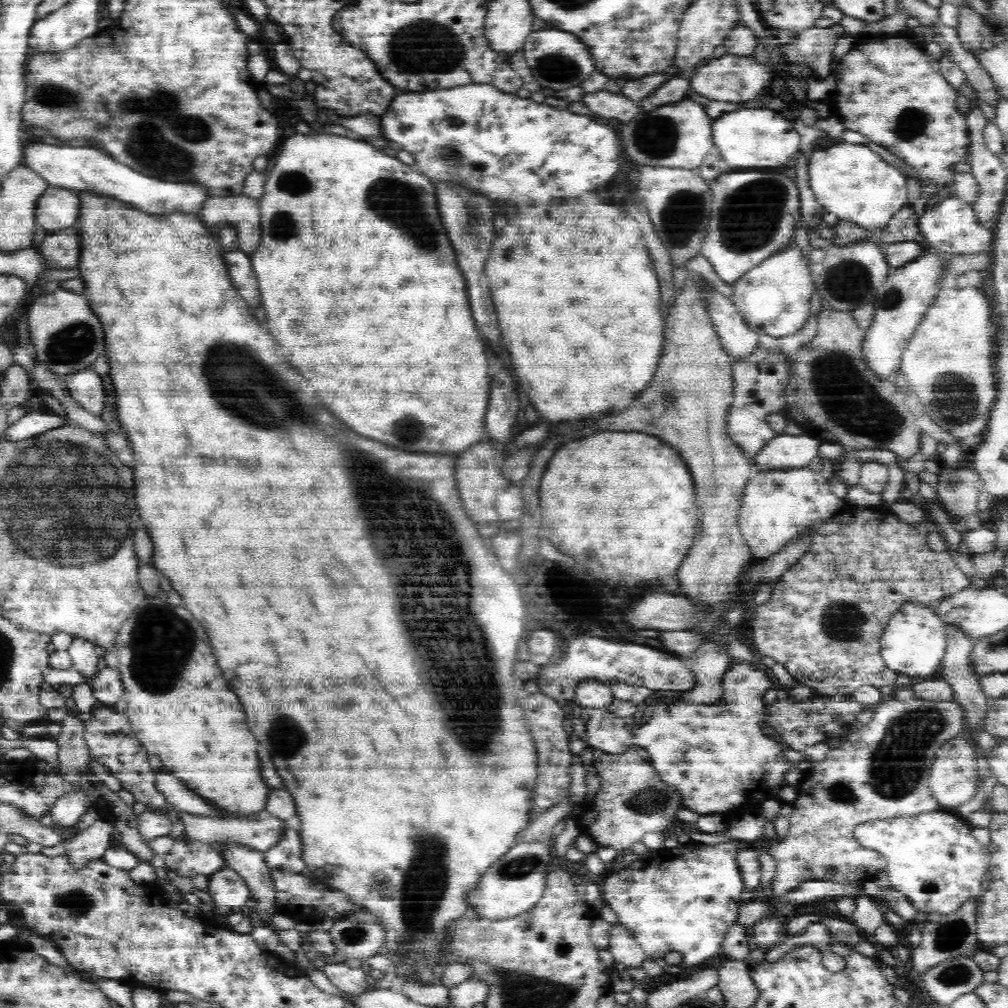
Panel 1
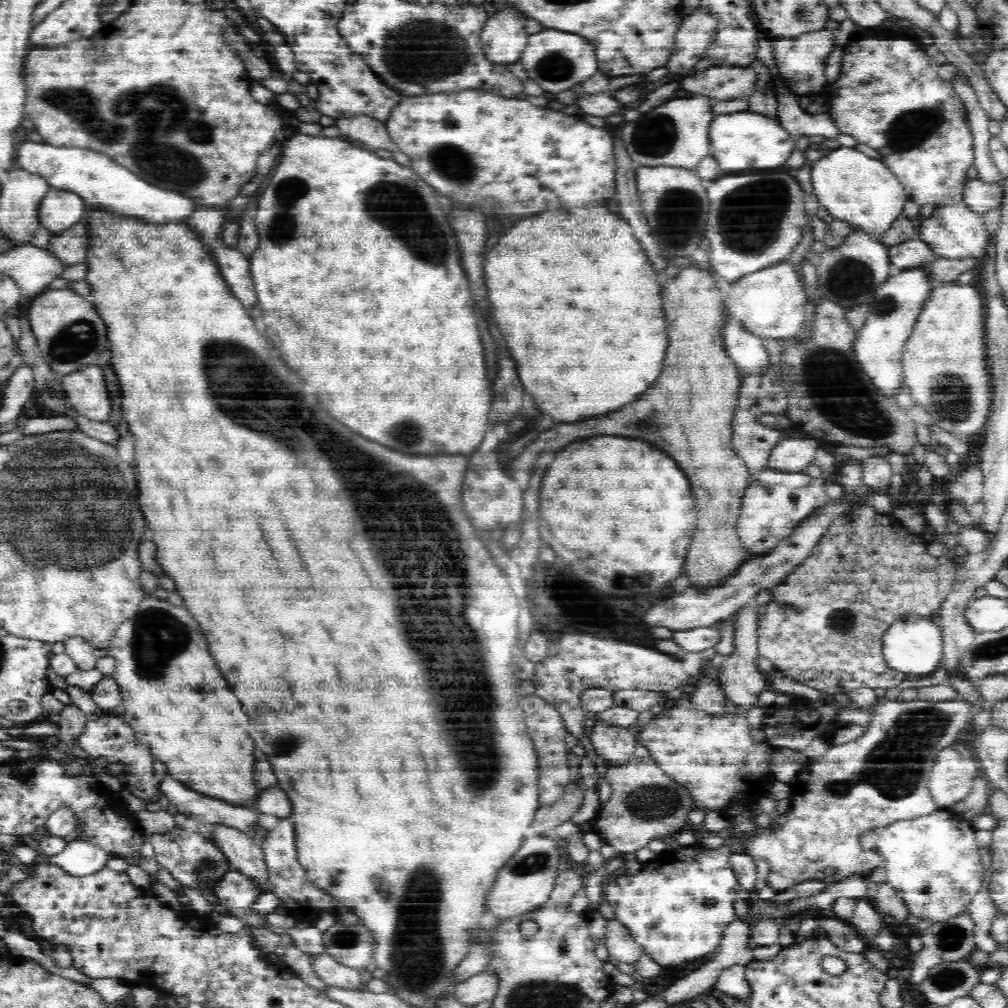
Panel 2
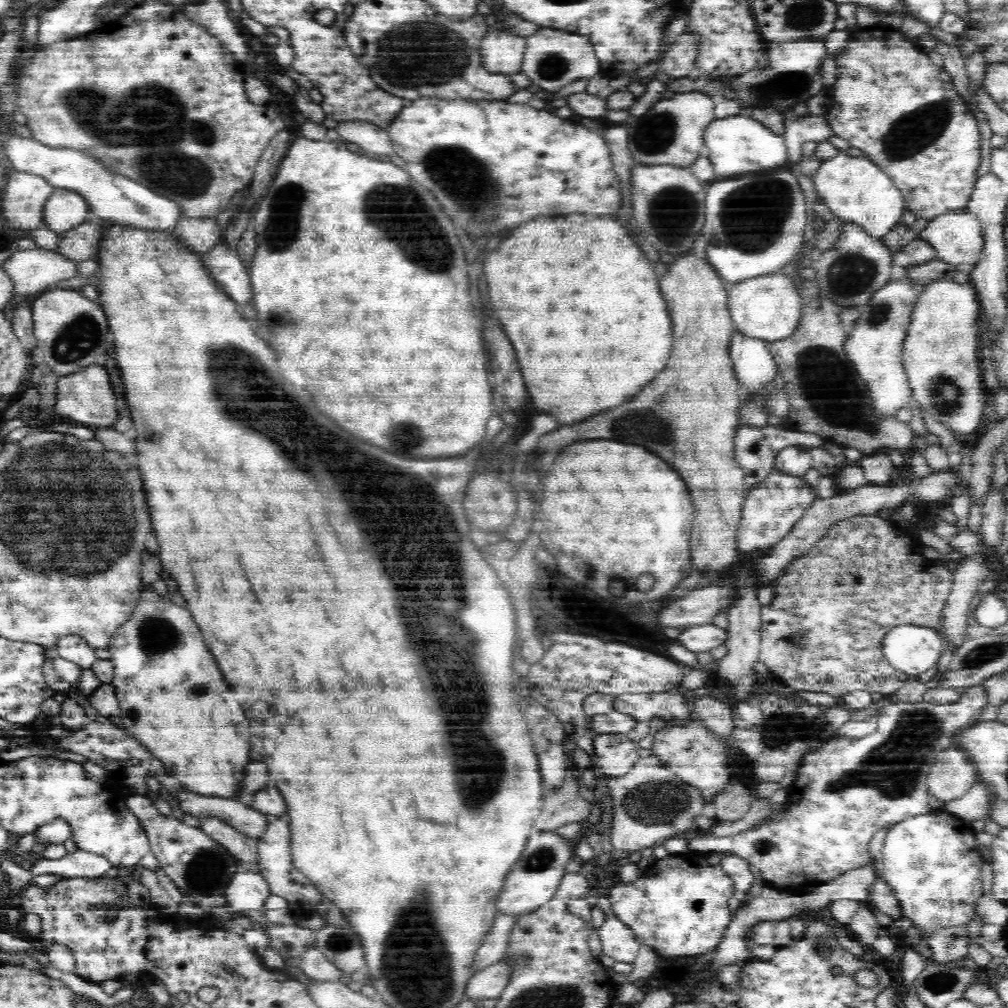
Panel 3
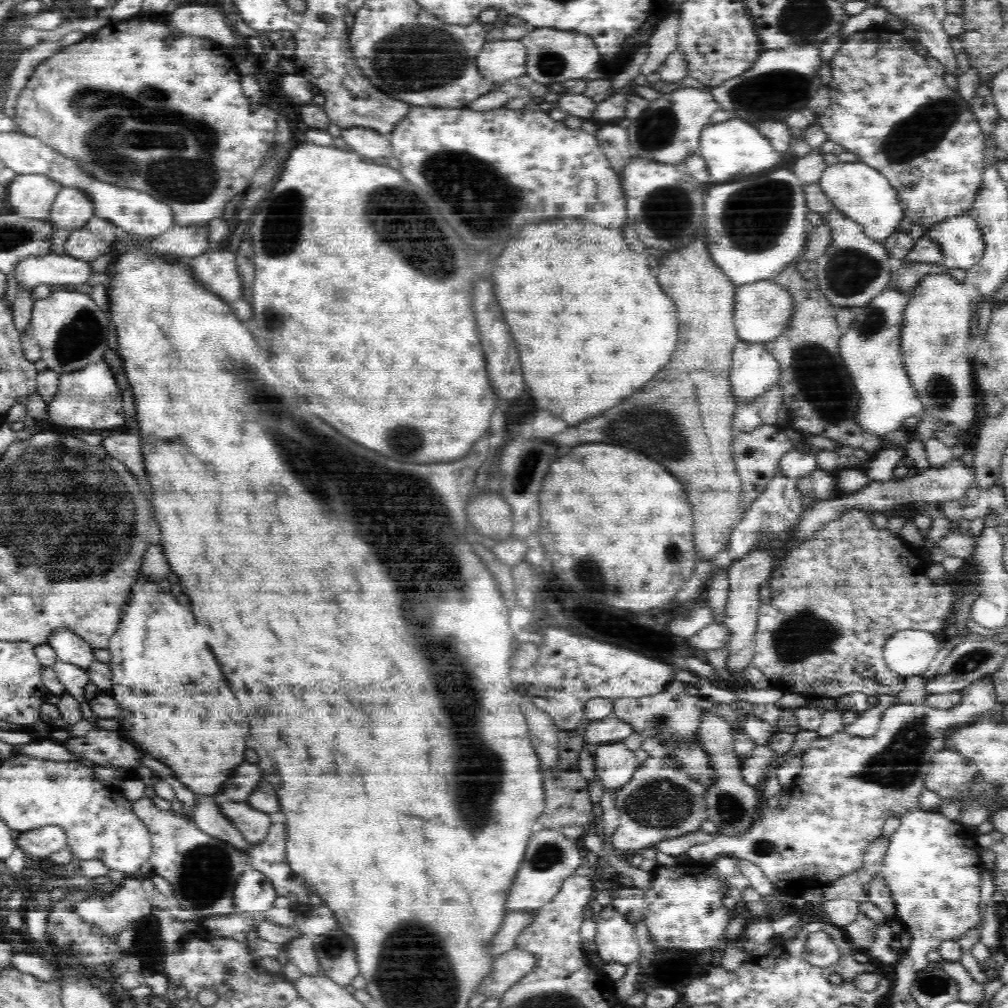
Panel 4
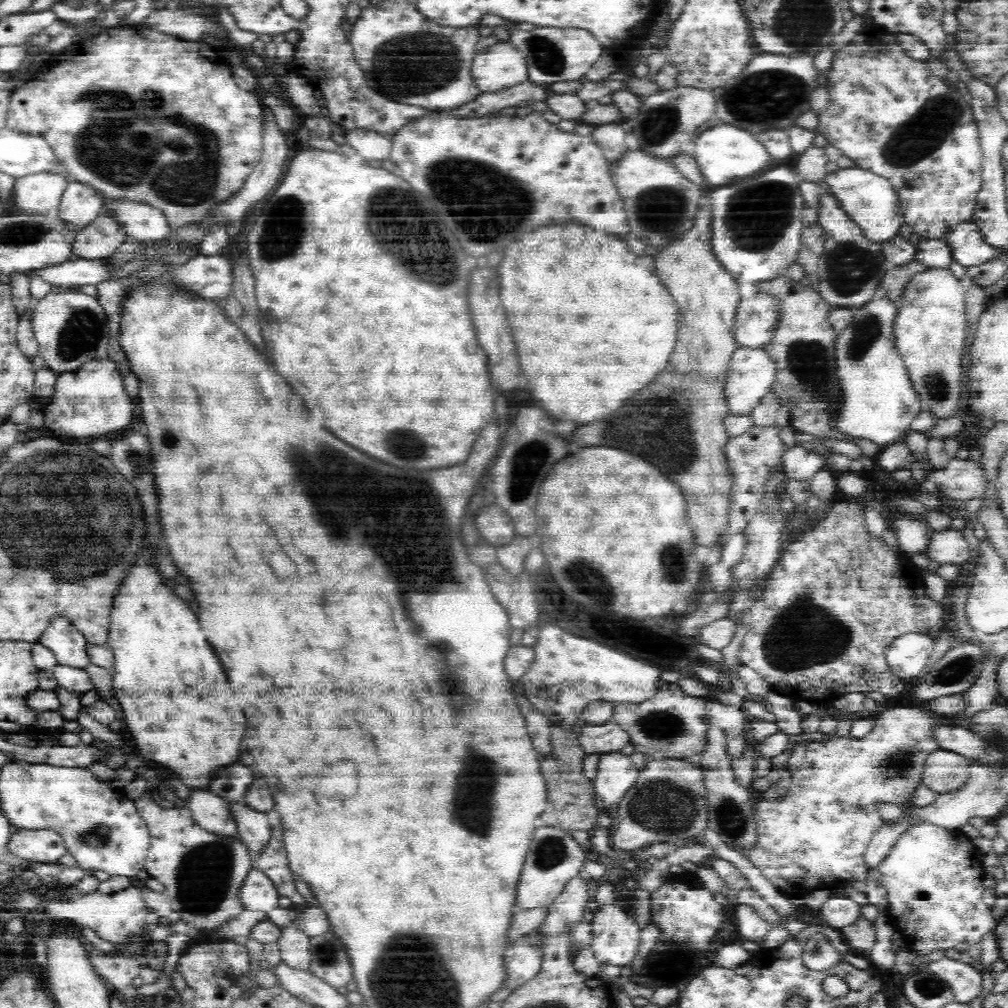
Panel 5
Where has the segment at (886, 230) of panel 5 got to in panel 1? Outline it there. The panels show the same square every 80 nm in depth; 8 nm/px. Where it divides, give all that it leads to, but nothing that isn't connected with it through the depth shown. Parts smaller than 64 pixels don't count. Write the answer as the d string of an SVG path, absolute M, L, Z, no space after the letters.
M842 141L815 149L808 162L808 176L811 189L821 208L832 212L841 221L851 221L866 231L884 230L894 213L908 202L906 174L896 164L888 163L880 154L872 152L872 148L866 148L866 144L851 144Z

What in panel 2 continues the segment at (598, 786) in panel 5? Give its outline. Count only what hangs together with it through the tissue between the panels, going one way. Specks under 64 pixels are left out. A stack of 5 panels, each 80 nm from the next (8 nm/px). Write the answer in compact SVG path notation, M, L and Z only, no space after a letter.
M596 722L591 729L588 737L600 760L622 762L623 759L634 756L637 739L634 738L632 729L608 726L604 722Z

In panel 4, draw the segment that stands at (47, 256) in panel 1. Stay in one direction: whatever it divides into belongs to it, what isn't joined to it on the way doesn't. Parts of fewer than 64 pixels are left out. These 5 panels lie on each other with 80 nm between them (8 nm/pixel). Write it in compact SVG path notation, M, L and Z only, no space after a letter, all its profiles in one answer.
M94 215L84 227L71 232L64 245L65 255L78 258L79 261L92 262L106 254L112 240L121 233L119 228L106 219Z

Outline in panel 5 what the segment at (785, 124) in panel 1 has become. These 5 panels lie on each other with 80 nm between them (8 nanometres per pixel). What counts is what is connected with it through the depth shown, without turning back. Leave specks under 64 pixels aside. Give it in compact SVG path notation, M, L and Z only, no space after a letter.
M717 124L701 132L694 140L695 148L693 157L700 169L704 180L712 186L724 186L738 178L750 176L754 172L760 172L774 164L774 159L756 135L750 134L749 130L742 130L740 126Z

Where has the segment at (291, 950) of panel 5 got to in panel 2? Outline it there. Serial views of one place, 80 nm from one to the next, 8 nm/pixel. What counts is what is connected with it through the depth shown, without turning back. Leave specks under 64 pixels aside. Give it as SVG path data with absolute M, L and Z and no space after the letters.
M318 953L312 956L312 972L321 978L328 987L338 986L349 990L358 990L364 987L361 983L361 975L358 968L348 968L336 962L329 954Z

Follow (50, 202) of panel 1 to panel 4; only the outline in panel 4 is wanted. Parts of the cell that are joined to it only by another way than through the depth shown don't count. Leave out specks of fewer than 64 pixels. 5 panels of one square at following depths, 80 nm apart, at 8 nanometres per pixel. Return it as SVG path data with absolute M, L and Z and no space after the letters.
M62 187L51 203L47 220L56 229L62 228L74 232L79 227L84 227L92 216L94 216L94 205L82 189Z

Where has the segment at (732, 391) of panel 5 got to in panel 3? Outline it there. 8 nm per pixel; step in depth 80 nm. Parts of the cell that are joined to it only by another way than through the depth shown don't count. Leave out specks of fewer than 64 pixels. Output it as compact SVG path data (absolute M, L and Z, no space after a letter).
M738 330L731 335L728 351L733 371L747 395L760 390L780 375L766 344L767 341L750 338Z

